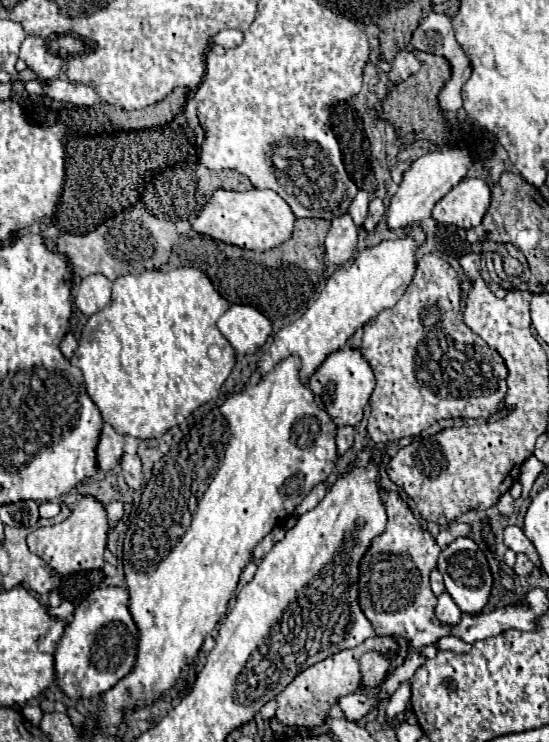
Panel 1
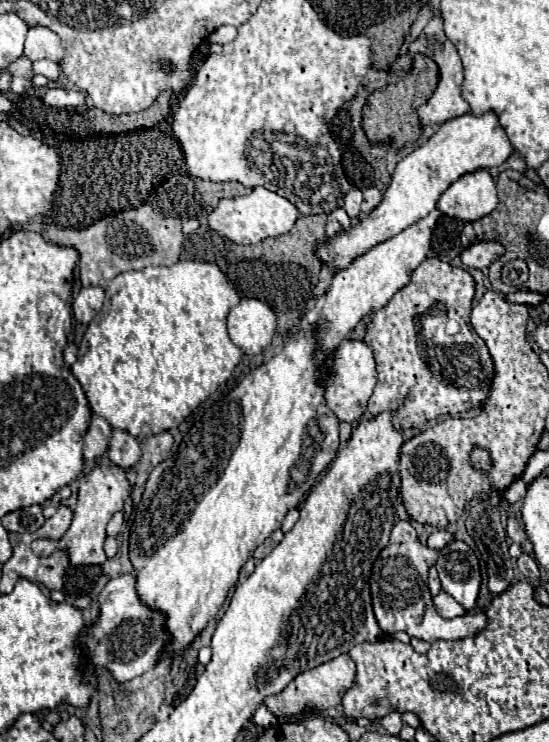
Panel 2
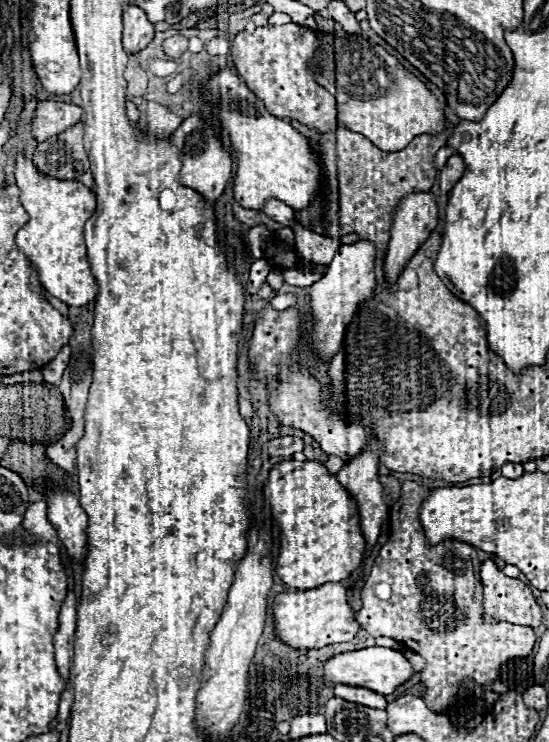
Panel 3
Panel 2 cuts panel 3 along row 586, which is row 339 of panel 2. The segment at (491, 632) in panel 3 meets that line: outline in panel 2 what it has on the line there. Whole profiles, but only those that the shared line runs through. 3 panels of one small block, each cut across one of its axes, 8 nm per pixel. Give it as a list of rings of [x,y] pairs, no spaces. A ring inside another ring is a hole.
[[[426,258],[412,274],[408,286],[372,316],[364,342],[372,348],[378,384],[370,396],[372,416],[392,412],[396,430],[420,428],[442,414],[478,408],[492,388],[494,364],[486,344],[472,336],[470,302],[474,278],[438,258]]]

